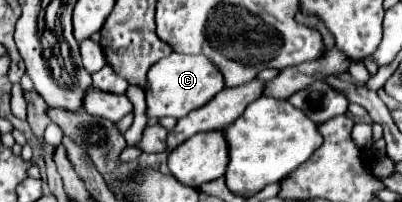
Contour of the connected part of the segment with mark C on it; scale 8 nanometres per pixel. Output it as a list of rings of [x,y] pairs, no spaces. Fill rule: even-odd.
[[[171,53],[169,57],[157,61],[147,73],[147,115],[181,119],[193,109],[203,107],[223,89],[223,75],[219,73],[217,65],[211,65],[211,61],[207,61],[207,57]]]

